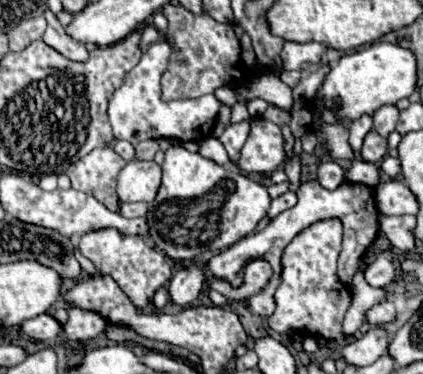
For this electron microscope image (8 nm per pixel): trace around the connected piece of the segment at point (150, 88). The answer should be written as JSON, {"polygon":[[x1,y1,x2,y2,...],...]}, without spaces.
{"polygon":[[159,40,147,48,139,64,125,76,123,84,109,100,109,122,117,140,127,140,137,146,149,138,175,138,181,142,201,142,213,136,213,126,219,114,221,102,213,96,201,96,193,100,161,100,161,76,169,66,171,48,165,40]]}

